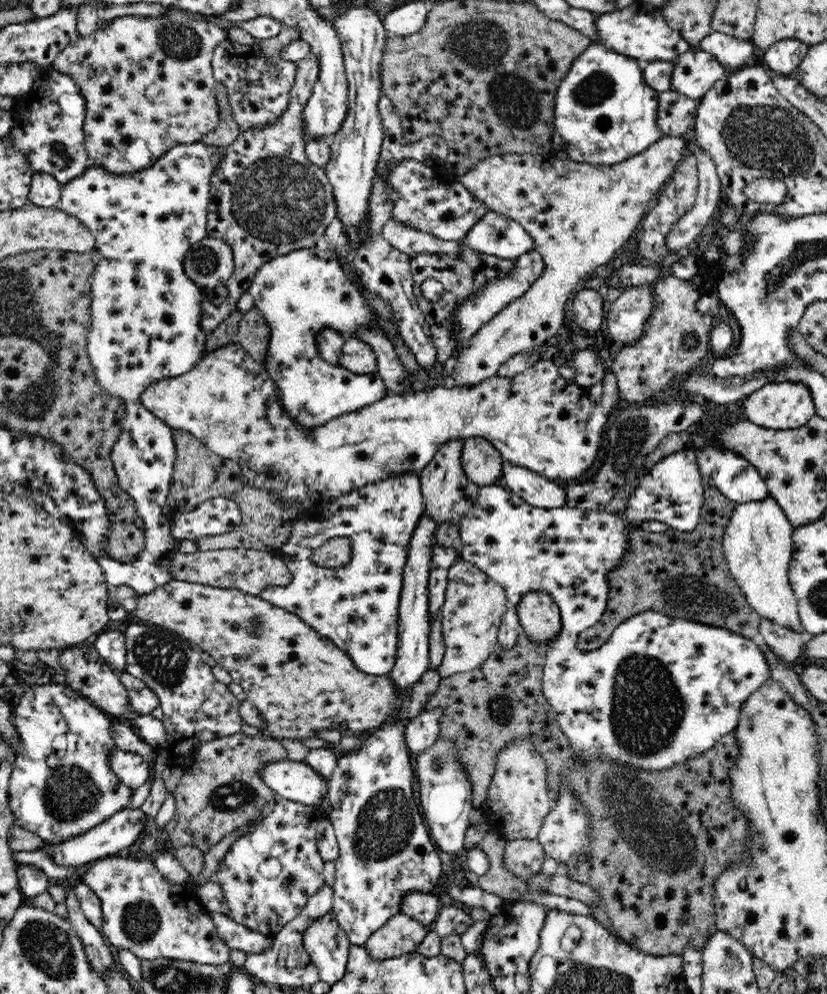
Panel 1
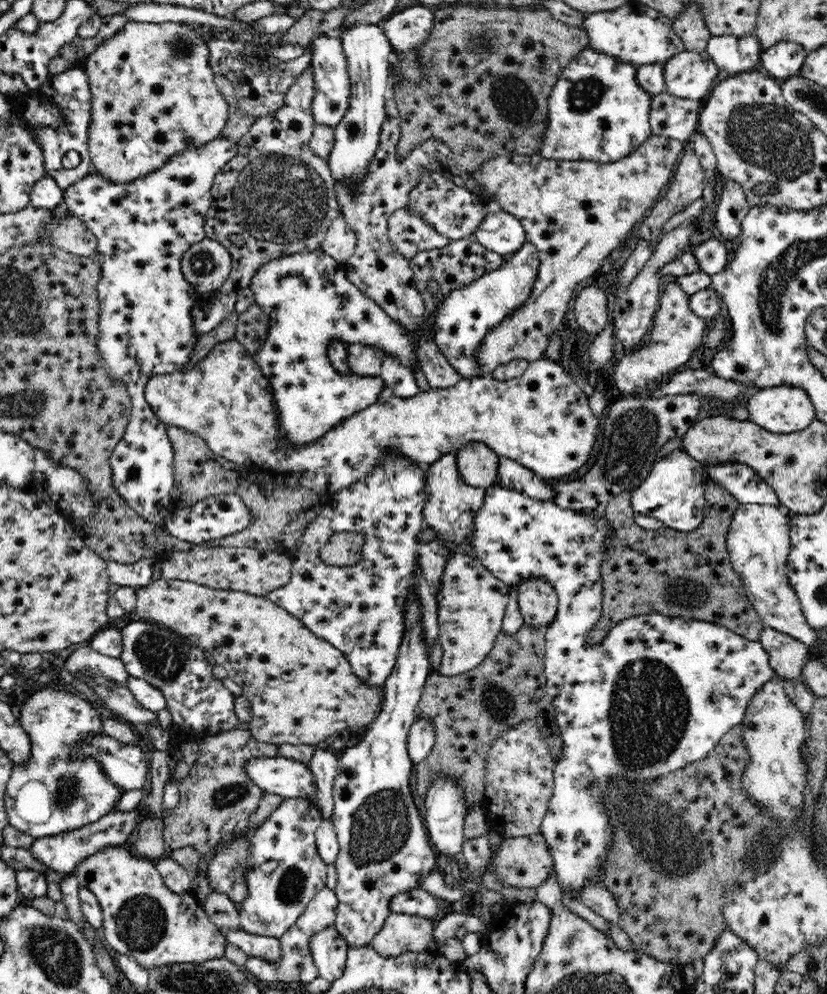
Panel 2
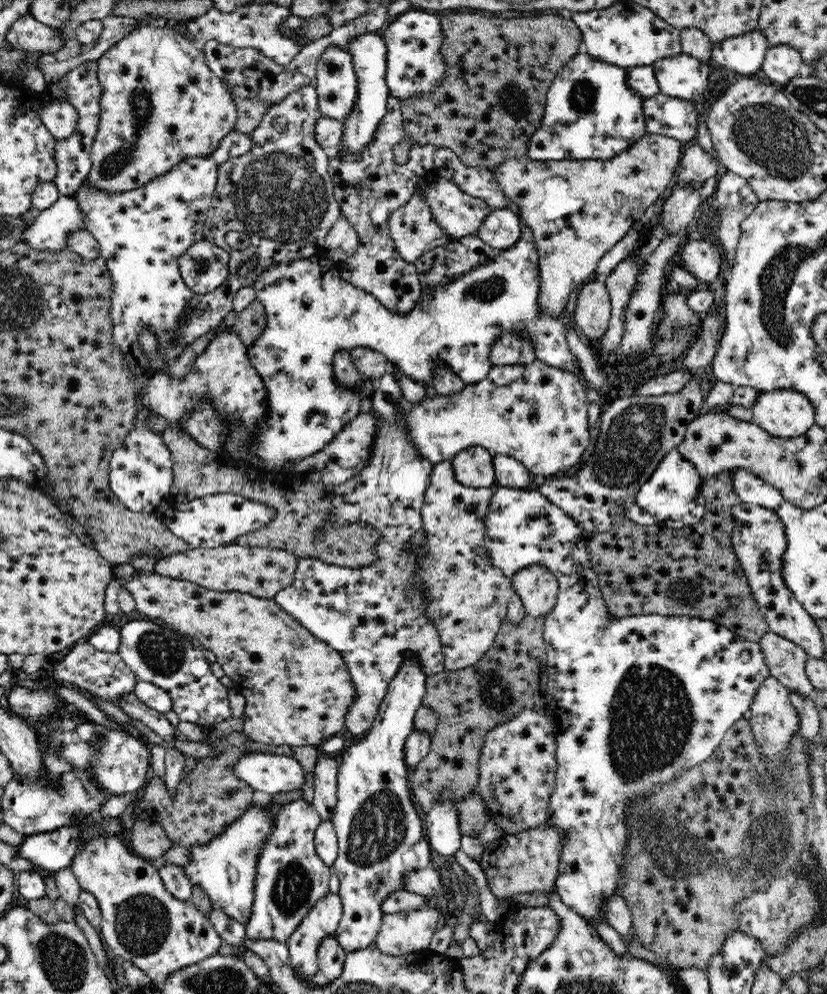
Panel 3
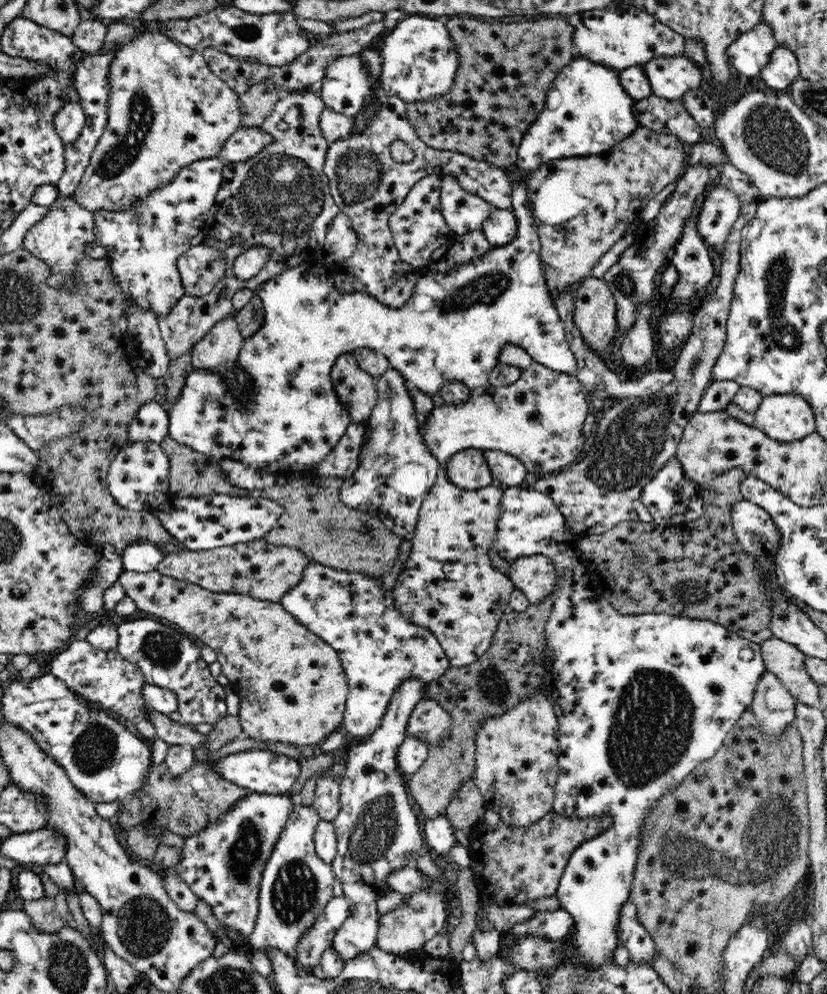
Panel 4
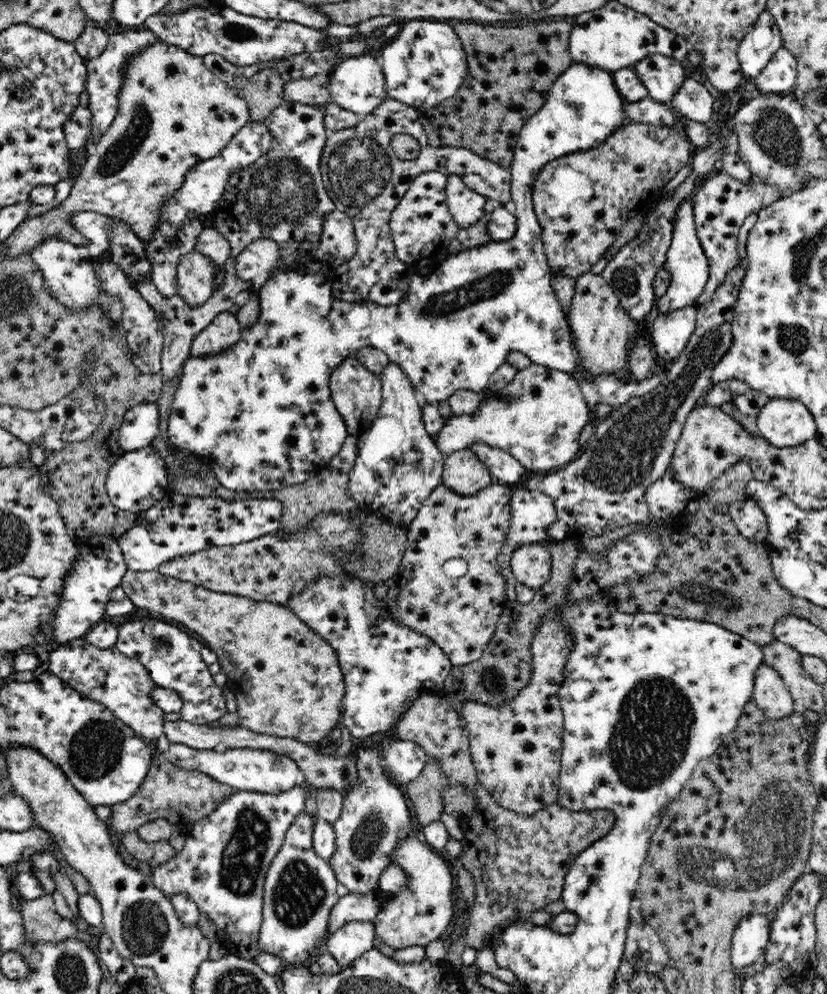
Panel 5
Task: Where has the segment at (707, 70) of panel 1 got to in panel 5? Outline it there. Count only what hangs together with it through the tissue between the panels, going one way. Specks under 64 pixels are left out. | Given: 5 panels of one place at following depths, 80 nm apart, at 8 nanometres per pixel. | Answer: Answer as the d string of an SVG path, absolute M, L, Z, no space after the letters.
M652 54L632 68L647 88L648 96L664 103L671 102L686 77L698 77L689 69L685 60L678 61L660 54Z

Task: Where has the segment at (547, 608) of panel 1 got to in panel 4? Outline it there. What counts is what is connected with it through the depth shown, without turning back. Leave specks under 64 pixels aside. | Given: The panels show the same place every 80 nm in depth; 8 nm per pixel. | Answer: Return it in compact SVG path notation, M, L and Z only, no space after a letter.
M544 555L523 556L508 569L510 580L526 594L531 606L540 604L554 590L556 575L552 561Z

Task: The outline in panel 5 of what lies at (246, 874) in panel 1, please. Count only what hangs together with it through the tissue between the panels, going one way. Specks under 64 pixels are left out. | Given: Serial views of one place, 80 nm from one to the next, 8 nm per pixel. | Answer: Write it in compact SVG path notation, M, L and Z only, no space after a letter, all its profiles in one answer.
M304 810L296 816L296 820L288 827L282 848L274 856L274 860L266 872L266 880L264 880L262 926L260 926L258 945L260 945L261 951L280 957L288 964L307 964L314 948L326 940L330 912L341 898L336 893L337 876L330 863L320 858L313 849L315 820Z

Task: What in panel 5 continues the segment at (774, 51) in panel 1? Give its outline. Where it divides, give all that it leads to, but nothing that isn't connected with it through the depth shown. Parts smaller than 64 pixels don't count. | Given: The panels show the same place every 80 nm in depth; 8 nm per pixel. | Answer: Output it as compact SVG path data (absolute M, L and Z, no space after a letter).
M782 47L770 63L755 77L756 88L764 93L789 94L797 81L797 61L788 49Z

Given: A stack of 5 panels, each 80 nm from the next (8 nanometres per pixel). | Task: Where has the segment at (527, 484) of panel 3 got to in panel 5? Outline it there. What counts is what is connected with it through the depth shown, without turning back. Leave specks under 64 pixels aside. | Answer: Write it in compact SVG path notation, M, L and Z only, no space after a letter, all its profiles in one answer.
M474 443L469 449L488 468L492 479L500 485L516 486L525 472L523 465L508 451L484 443Z

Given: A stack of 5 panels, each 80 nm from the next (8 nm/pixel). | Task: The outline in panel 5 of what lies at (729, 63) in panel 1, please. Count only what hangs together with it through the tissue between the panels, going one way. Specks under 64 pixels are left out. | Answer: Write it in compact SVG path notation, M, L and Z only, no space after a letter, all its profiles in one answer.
M765 9L736 48L743 75L756 77L782 48L782 36L774 18Z

